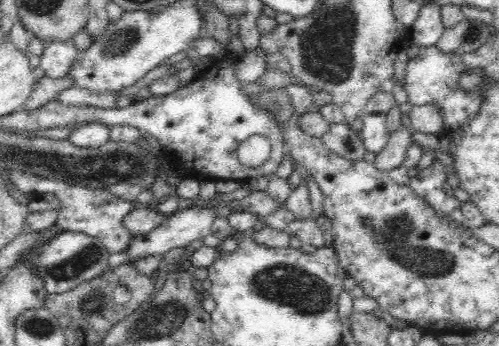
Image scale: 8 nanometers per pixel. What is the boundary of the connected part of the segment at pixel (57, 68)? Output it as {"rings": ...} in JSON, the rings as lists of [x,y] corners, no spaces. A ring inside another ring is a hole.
{"rings":[[[51,39],[46,43],[40,55],[40,66],[45,74],[57,79],[57,77],[67,75],[69,71],[67,67],[71,67],[75,57],[77,57],[77,46],[72,39],[67,39],[67,41]]]}

